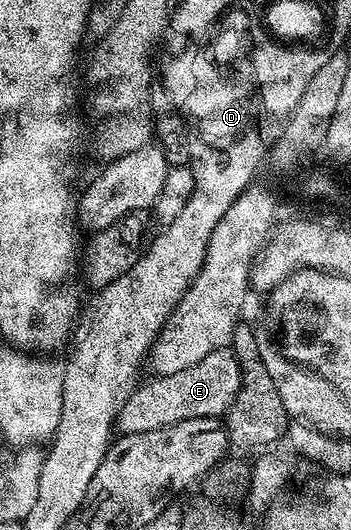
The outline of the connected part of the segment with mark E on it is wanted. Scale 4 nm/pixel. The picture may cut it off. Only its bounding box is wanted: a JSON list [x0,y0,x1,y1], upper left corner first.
[115,347,240,435]

